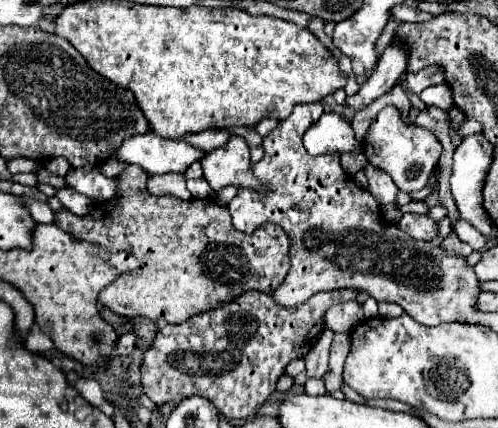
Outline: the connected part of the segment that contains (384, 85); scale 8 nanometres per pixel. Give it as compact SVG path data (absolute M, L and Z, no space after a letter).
M391 44L383 52L383 56L377 62L375 70L369 74L367 82L359 88L359 92L355 96L347 97L345 105L338 105L333 95L325 97L322 102L329 104L332 107L332 112L338 114L341 114L345 110L345 106L353 108L355 112L363 110L373 100L377 100L383 94L387 94L391 90L391 86L403 78L405 70L407 70L407 52L399 44Z

